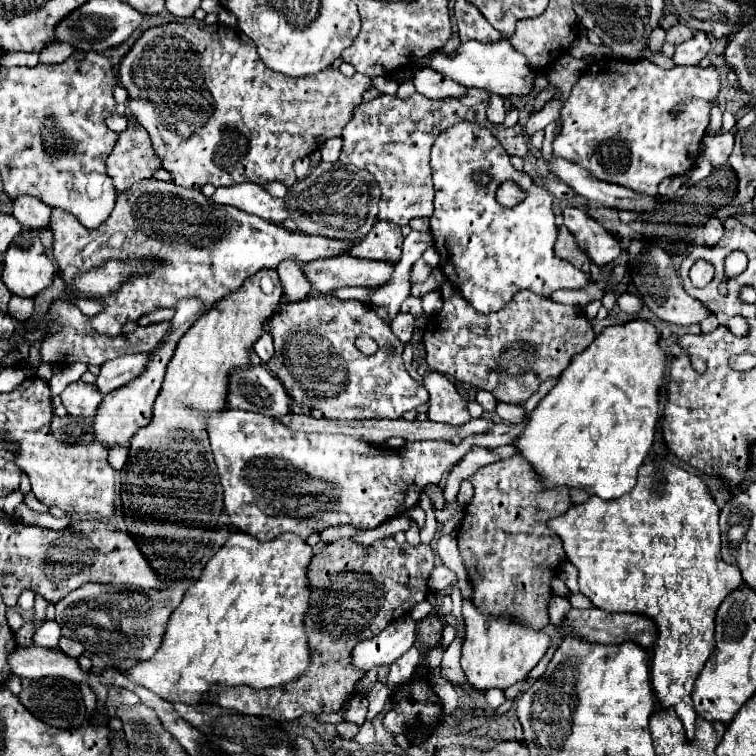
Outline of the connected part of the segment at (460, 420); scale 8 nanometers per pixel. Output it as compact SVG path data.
M428 372L428 376L424 378L424 386L430 392L428 418L432 422L462 426L472 418L466 400L458 394L454 382L450 382L444 374Z

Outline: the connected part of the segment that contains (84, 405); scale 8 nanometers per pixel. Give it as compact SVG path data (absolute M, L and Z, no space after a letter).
M82 380L68 384L66 390L60 394L60 398L68 414L84 416L84 418L94 416L98 410L98 404L102 402L102 394L98 392L96 384L86 384Z

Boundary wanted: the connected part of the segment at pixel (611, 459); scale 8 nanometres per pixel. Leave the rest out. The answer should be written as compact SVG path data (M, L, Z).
M632 320L632 322L622 324L622 326L608 326L608 328L602 330L600 336L596 336L596 340L584 352L576 354L574 360L570 362L570 366L562 372L558 384L538 402L534 412L528 416L526 428L520 432L518 440L514 442L514 448L518 450L518 454L522 454L528 460L528 464L532 464L532 468L538 474L542 486L546 486L546 488L556 488L556 486L580 488L580 490L586 490L590 496L600 496L602 500L616 500L616 498L628 494L636 486L638 468L642 466L642 462L648 456L652 442L654 442L654 428L656 428L656 422L658 422L658 406L660 406L660 388L662 388L662 382L664 382L666 364L668 364L668 358L660 350L656 326L650 324L650 322L644 322L644 320Z

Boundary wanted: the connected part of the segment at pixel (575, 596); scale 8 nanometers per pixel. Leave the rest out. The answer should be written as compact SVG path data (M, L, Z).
M568 592L566 598L574 608L592 608L592 602L582 592Z

